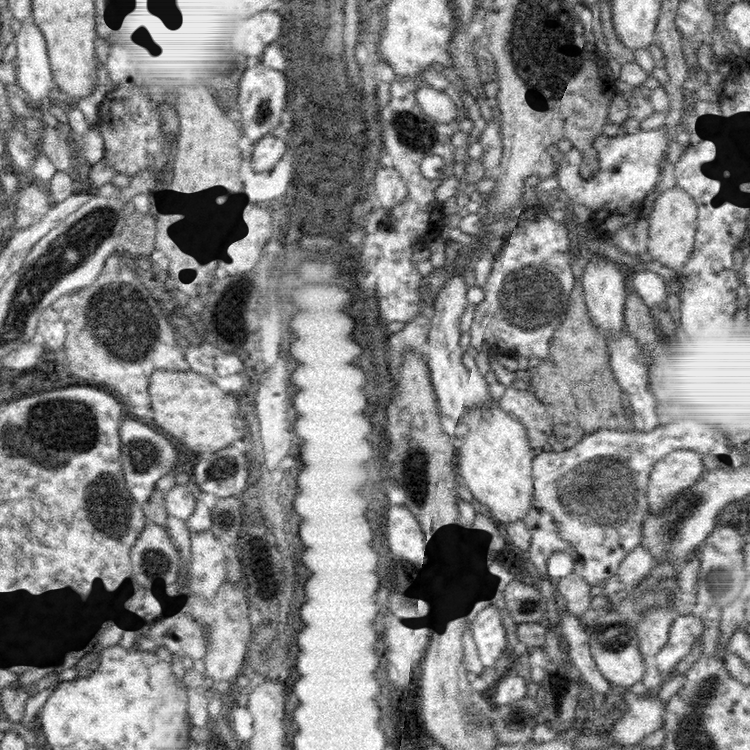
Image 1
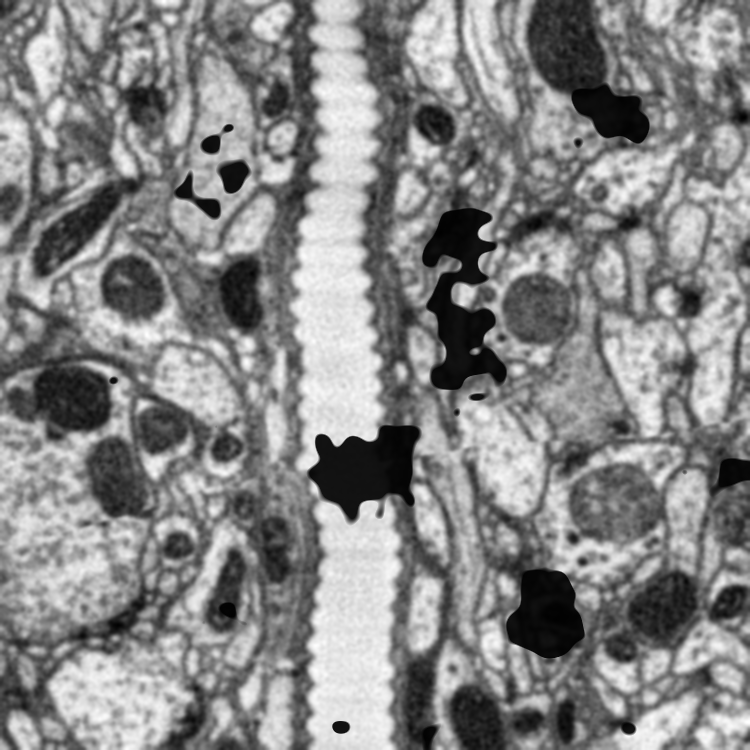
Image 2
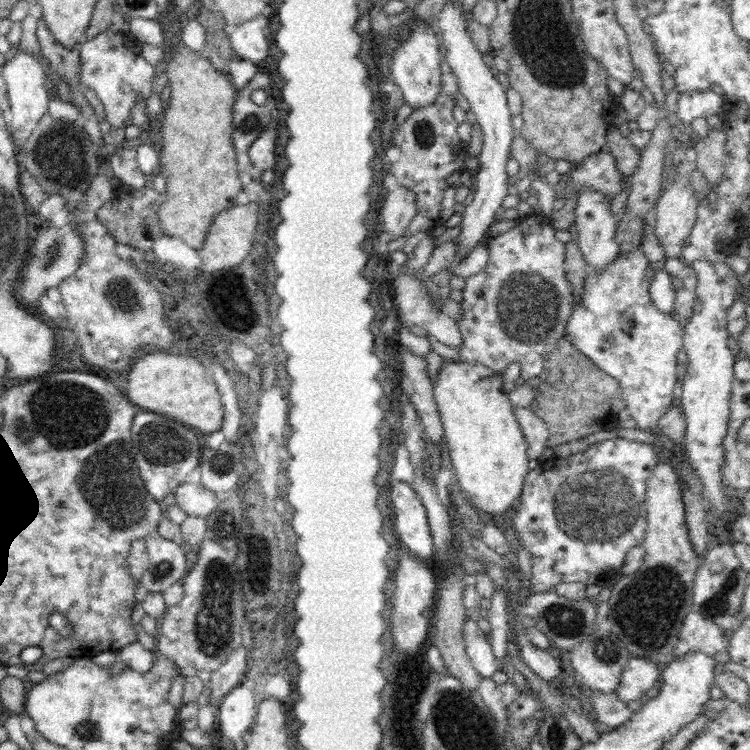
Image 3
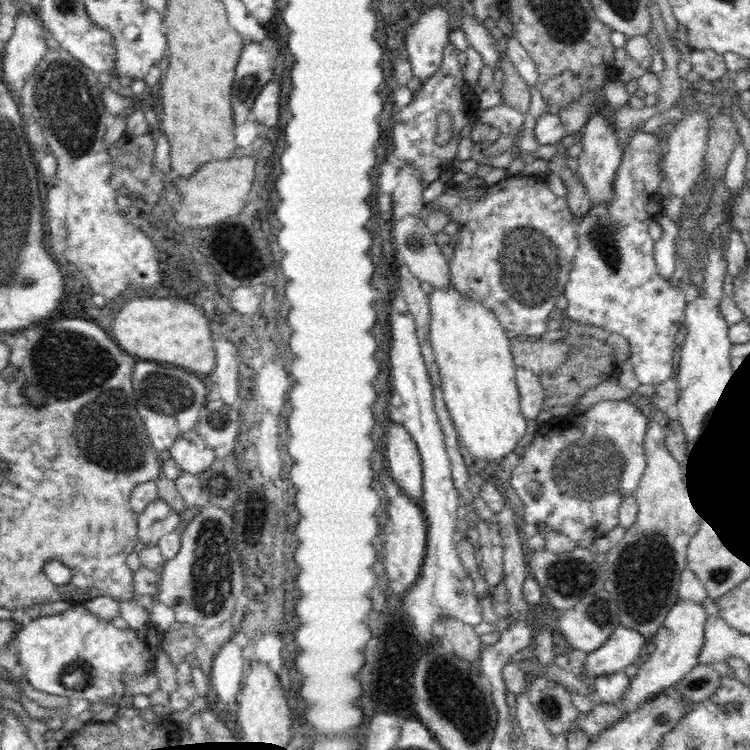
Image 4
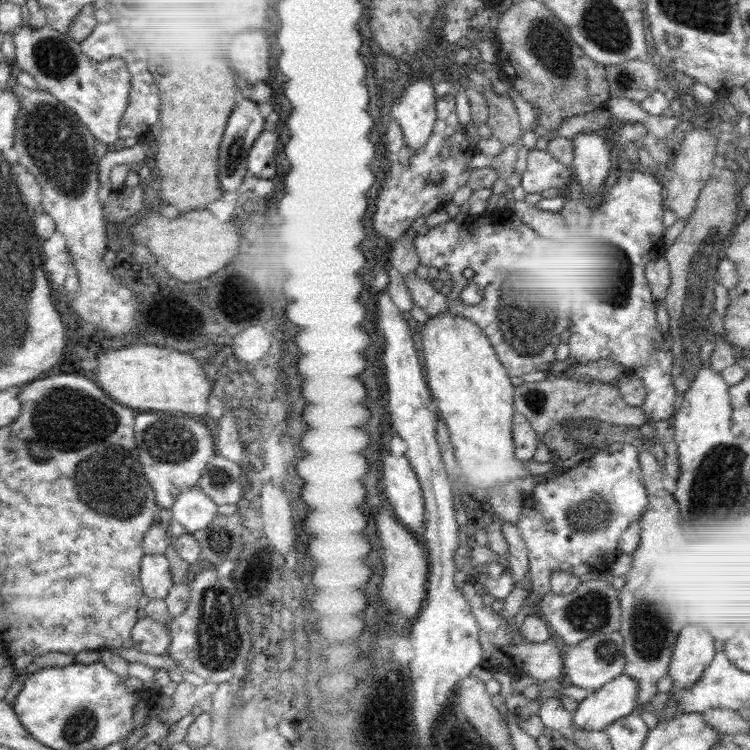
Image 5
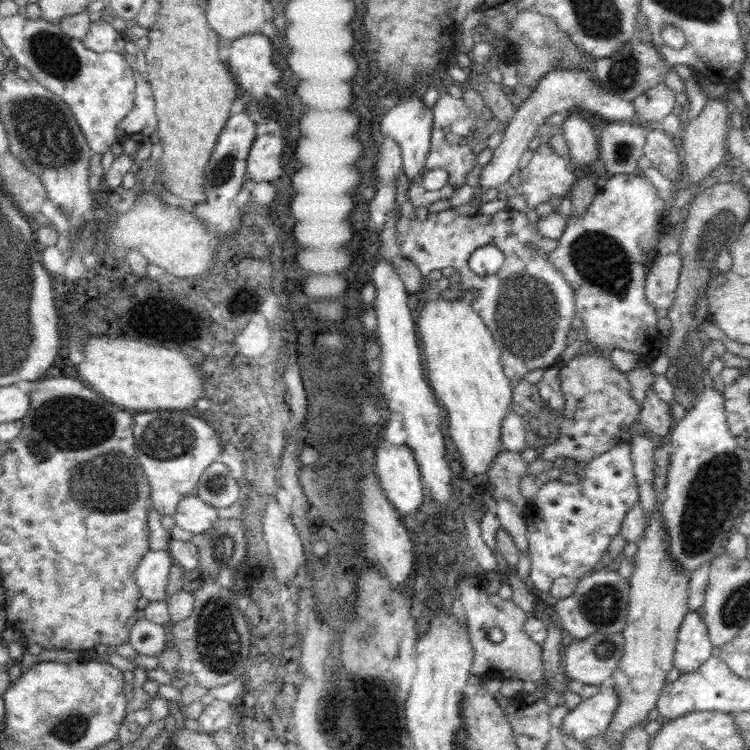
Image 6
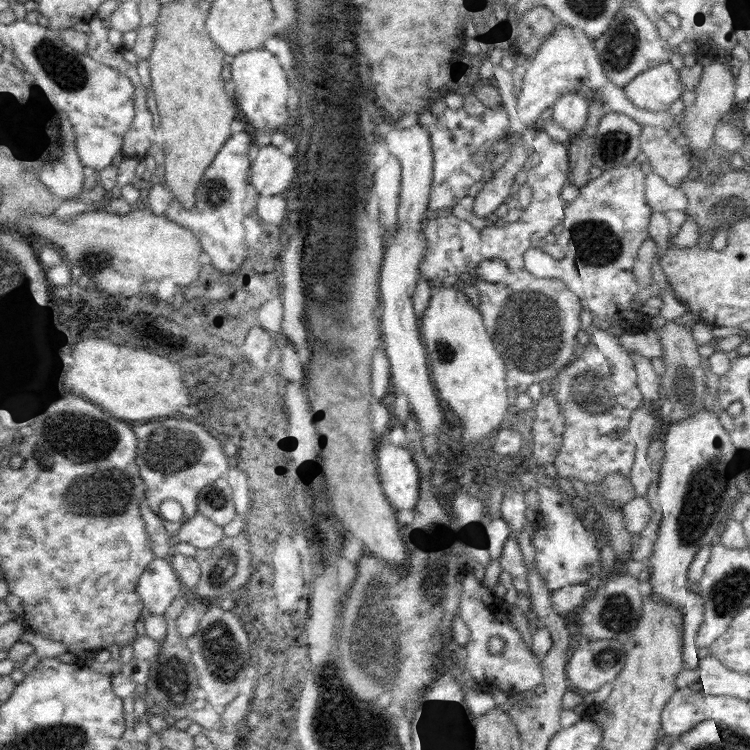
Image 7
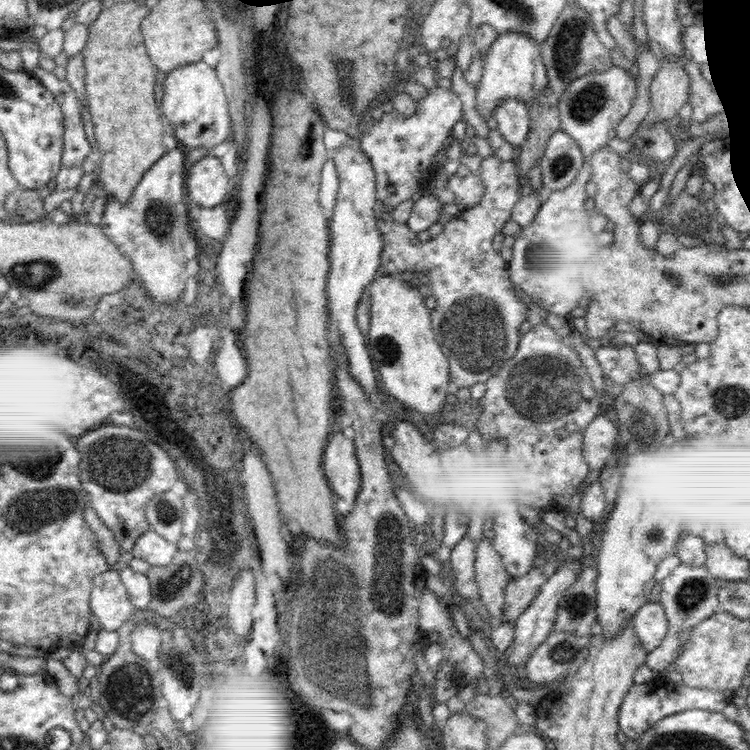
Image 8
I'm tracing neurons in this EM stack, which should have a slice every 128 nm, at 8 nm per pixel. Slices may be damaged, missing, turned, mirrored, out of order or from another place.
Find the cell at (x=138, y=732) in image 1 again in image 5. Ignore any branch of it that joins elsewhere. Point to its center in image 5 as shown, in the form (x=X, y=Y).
(x=84, y=707)

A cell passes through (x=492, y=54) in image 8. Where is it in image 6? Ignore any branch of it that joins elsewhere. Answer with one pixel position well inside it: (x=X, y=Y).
(x=563, y=90)

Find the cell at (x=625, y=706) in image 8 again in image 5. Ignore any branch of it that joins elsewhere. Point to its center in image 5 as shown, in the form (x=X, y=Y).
(x=723, y=687)

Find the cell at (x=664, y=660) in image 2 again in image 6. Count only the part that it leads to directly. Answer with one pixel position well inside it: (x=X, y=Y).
(x=590, y=719)

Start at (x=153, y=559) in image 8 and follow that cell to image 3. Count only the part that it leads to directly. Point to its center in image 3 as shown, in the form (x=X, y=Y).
(x=198, y=501)

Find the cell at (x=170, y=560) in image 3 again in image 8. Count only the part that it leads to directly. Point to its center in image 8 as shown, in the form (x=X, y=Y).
(x=111, y=603)

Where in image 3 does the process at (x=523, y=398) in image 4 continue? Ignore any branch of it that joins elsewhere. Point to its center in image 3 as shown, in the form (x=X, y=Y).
(x=536, y=431)

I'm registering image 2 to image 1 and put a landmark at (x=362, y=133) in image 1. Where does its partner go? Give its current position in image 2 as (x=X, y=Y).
(x=380, y=118)

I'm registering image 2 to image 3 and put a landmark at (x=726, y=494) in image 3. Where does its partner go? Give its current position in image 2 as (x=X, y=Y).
(x=744, y=499)

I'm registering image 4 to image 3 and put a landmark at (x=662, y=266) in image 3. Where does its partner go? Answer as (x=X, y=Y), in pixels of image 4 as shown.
(x=665, y=227)

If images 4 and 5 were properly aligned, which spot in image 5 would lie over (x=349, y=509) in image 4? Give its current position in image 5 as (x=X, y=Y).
(x=353, y=556)

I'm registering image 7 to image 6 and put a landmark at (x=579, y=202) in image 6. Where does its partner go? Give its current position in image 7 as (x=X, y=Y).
(x=575, y=191)

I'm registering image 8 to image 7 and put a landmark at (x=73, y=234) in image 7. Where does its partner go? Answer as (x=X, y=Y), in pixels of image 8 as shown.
(x=15, y=250)

